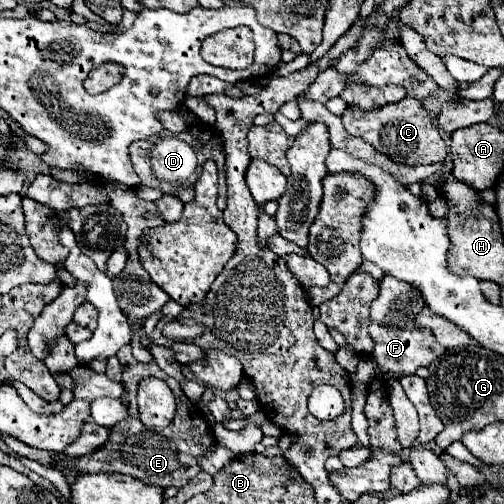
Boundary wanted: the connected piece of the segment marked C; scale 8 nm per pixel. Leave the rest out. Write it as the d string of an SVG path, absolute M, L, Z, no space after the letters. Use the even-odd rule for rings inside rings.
M404 98L396 104L386 104L372 112L358 112L358 110L346 108L346 112L342 114L342 124L348 134L366 140L380 154L388 156L394 162L402 162L408 166L438 164L448 154L446 144L440 138L438 130L432 126L428 112L424 110L424 106L418 100L412 100L412 98Z

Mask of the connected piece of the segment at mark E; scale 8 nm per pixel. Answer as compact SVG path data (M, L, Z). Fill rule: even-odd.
M126 344L120 352L118 352L118 360L122 364L122 386L126 388L126 392L130 394L130 416L126 420L122 420L116 428L112 428L110 438L106 440L106 444L90 454L78 456L78 458L60 458L58 462L54 462L52 466L60 466L60 468L68 468L74 472L116 472L116 474L128 474L134 476L136 480L142 480L144 484L154 484L154 486L174 486L174 488L184 488L198 472L202 472L200 468L200 458L206 452L214 450L214 434L210 436L210 426L206 416L200 412L200 408L190 402L182 390L180 384L170 378L166 372L160 370L160 366L156 362L150 364L142 364L136 362L130 350L130 344ZM144 376L156 376L164 382L170 384L174 396L176 396L176 416L174 420L166 426L166 428L146 428L140 420L138 420L138 412L136 412L136 388L138 382Z

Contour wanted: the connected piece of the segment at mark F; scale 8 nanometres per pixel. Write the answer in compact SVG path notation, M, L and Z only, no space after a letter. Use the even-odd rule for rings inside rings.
M388 274L382 278L380 296L372 304L372 322L368 330L374 340L372 356L378 368L384 370L388 378L400 378L406 374L414 374L420 366L430 366L438 356L442 356L442 352L446 352L446 348L436 342L434 334L428 328L412 326L416 314L422 308L424 308L424 300L416 288ZM396 324L404 324L404 326L396 326Z

